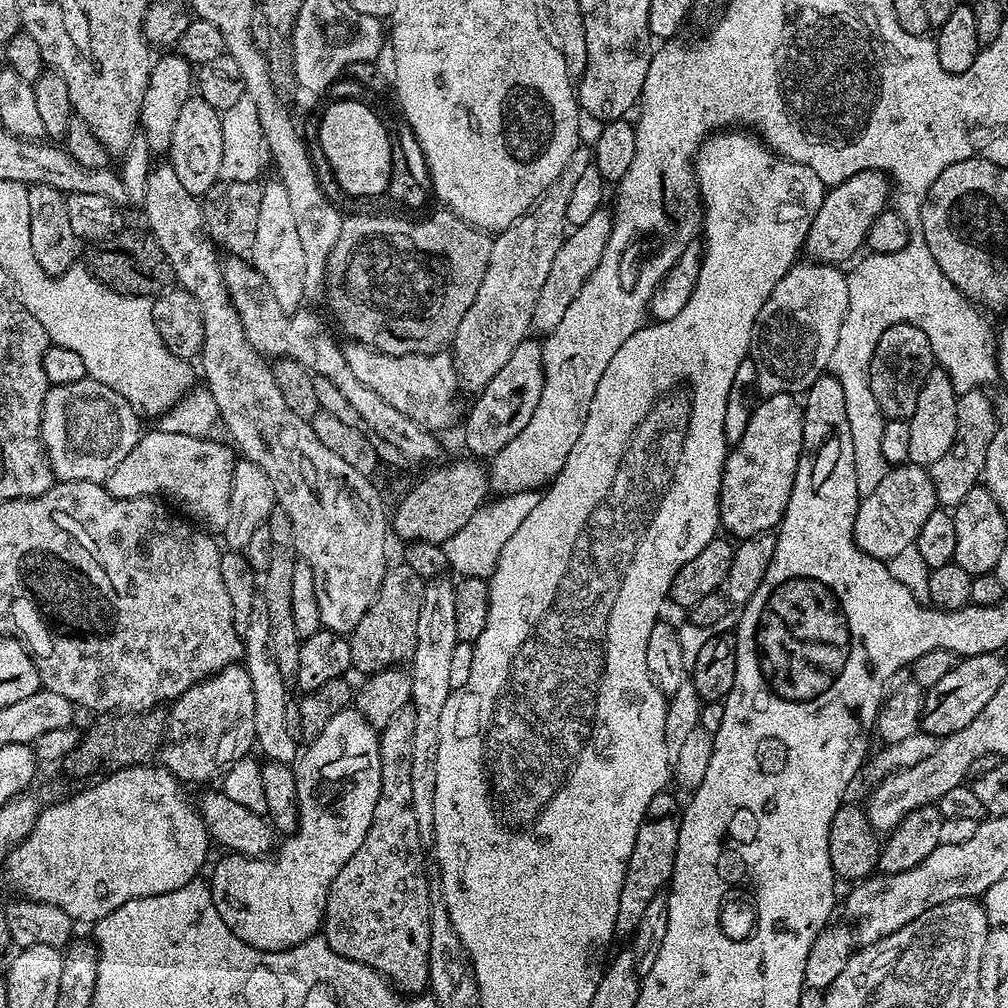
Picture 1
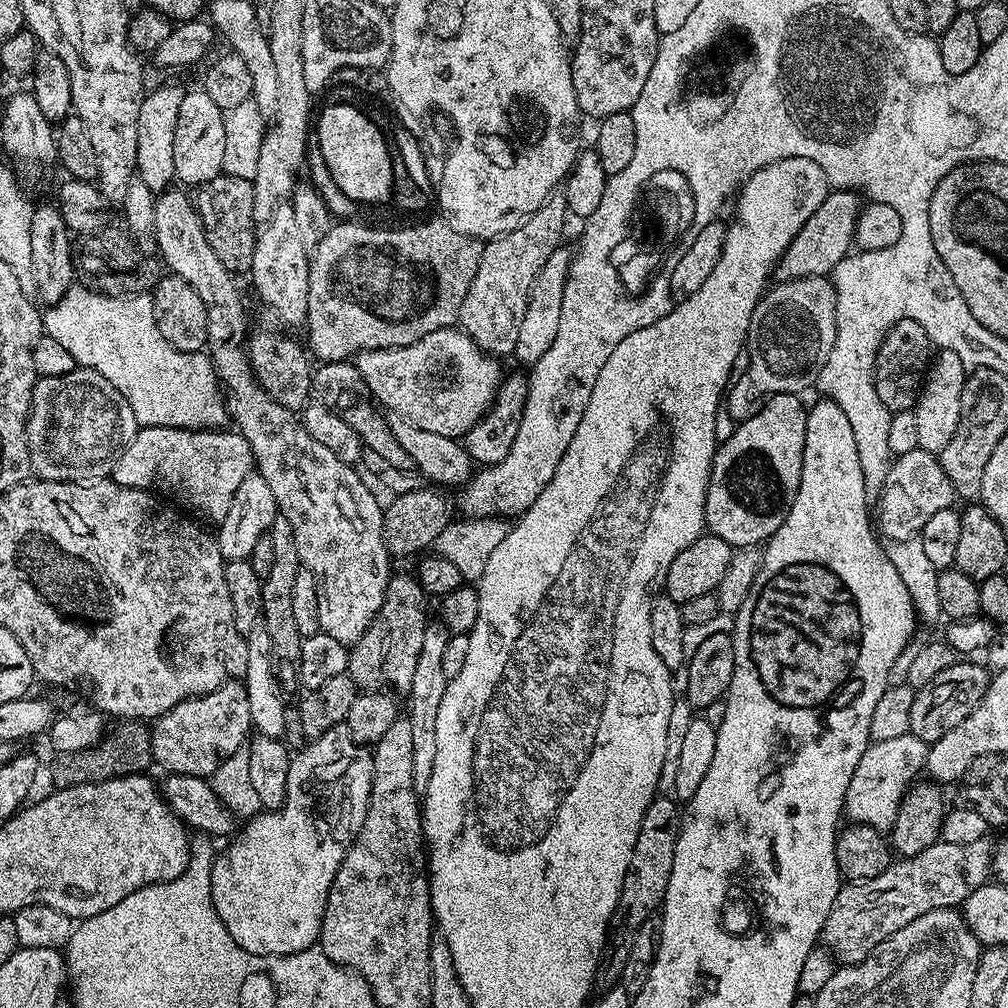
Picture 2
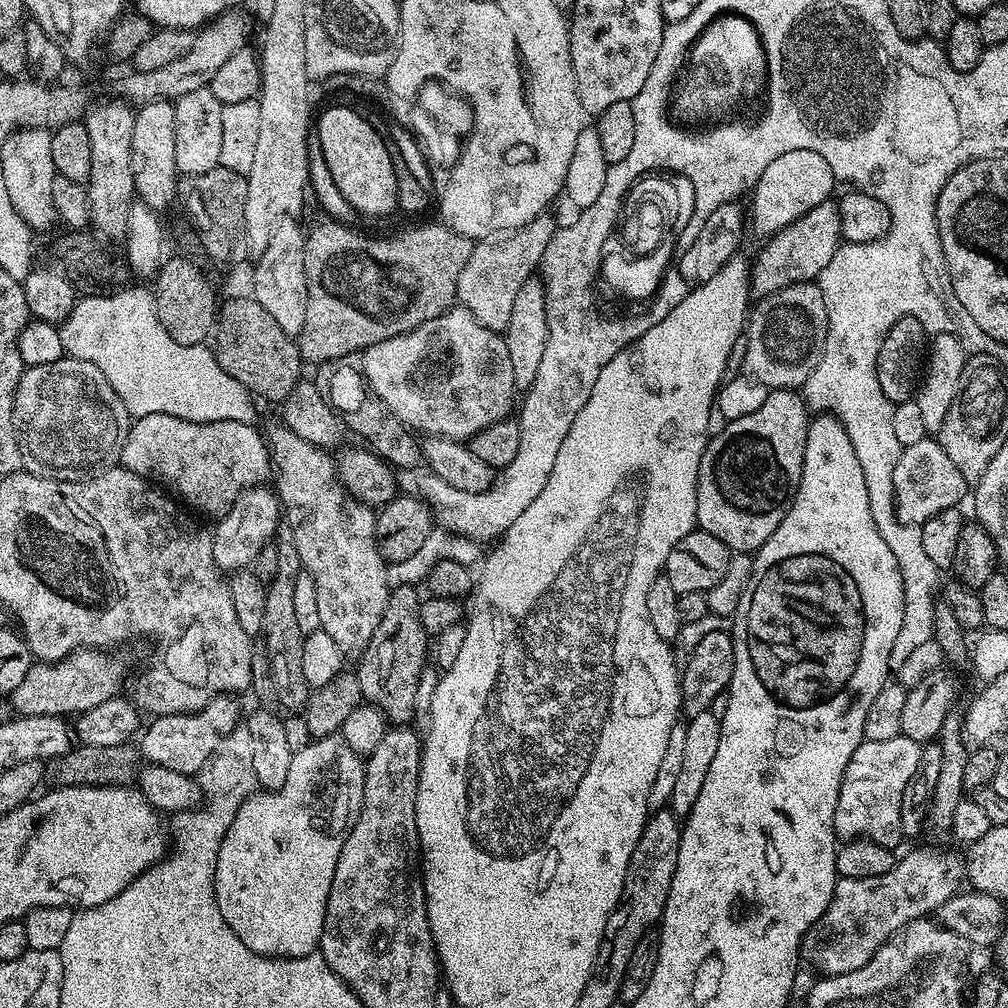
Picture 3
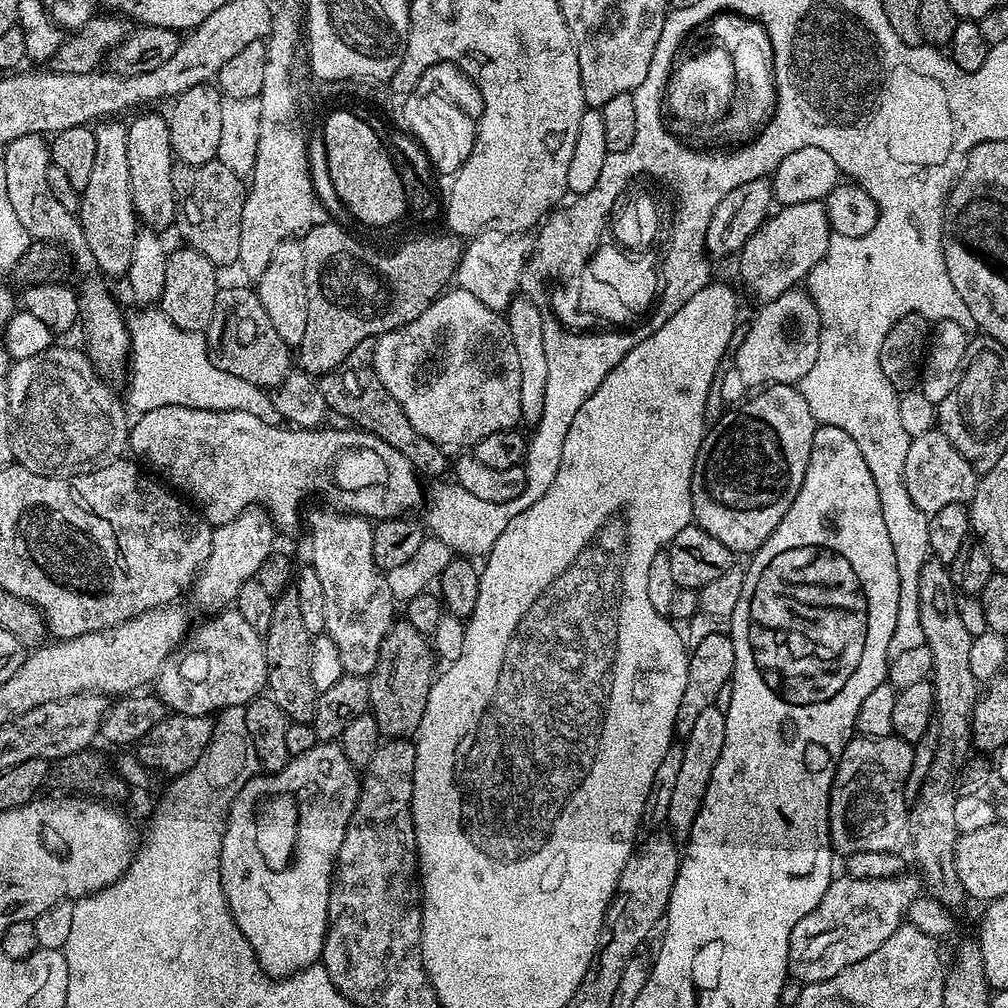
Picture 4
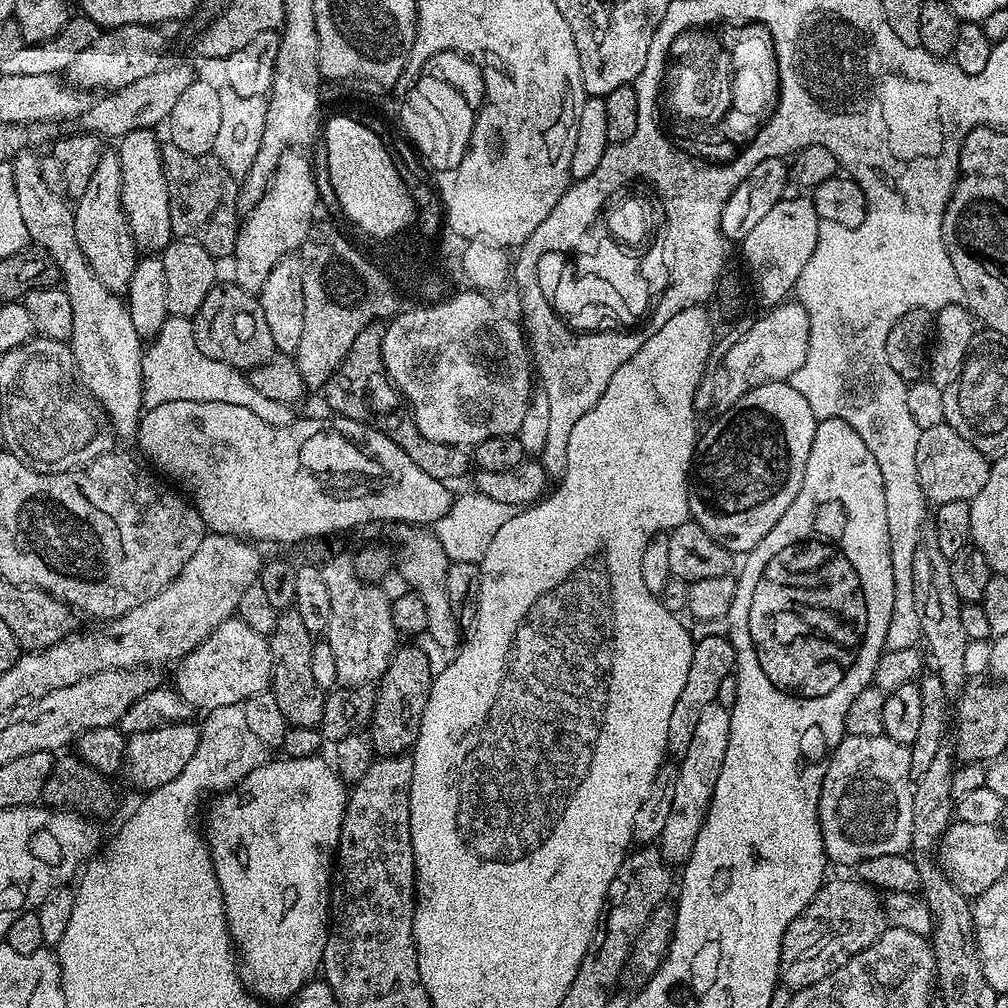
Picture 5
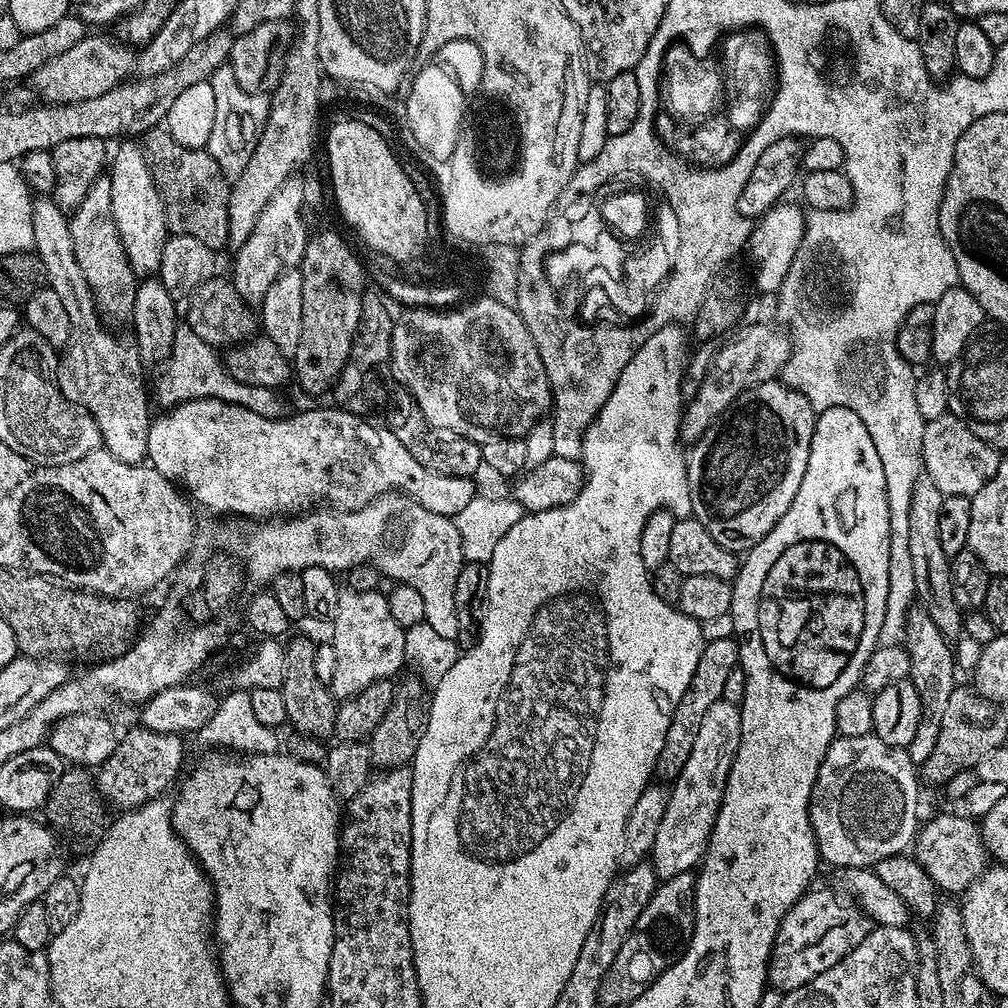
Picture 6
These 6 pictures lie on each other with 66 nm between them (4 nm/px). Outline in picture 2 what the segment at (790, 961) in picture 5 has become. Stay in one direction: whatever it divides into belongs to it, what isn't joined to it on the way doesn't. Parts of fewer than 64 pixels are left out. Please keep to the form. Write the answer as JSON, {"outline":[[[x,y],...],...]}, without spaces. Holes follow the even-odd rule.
{"outline":[[[988,838],[967,846],[954,846],[954,842],[939,839],[934,846],[926,846],[922,854],[889,864],[878,878],[845,883],[824,923],[823,947],[841,965],[857,964],[902,926],[910,926],[914,918],[922,918],[930,910],[963,905],[966,897],[989,879],[993,851],[993,841]]]}

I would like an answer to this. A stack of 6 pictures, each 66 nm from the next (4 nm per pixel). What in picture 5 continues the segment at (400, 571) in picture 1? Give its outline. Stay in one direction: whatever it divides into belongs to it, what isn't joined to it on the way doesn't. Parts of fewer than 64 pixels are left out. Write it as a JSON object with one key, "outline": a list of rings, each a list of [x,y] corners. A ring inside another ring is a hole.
{"outline":[[[408,642],[405,646],[397,647],[392,656],[390,666],[380,675],[378,687],[376,688],[376,705],[372,711],[370,721],[370,735],[372,738],[372,750],[377,757],[402,756],[411,753],[416,746],[416,739],[422,726],[422,714],[426,710],[426,702],[430,698],[430,690],[434,679],[434,667],[432,660],[420,648],[415,648],[415,643]]]}

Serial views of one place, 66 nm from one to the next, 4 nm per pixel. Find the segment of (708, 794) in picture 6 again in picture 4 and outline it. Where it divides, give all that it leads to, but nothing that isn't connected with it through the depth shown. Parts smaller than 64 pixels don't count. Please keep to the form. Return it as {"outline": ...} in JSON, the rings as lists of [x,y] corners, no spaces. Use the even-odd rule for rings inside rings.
{"outline":[[[718,706],[702,710],[694,722],[694,730],[683,737],[682,766],[678,769],[678,779],[670,794],[670,810],[666,821],[667,827],[677,837],[687,837],[694,826],[694,818],[698,818],[698,810],[702,810],[702,798],[706,798],[706,786],[710,786],[714,765],[718,763],[718,754],[722,754],[722,746],[726,743],[726,718],[724,711]]]}

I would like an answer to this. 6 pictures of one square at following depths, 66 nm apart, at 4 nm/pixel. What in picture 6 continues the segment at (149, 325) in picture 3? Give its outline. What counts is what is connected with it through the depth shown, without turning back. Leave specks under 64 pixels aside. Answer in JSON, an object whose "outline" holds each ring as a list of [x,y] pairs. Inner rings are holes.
{"outline":[[[187,322],[181,323],[174,334],[172,355],[163,361],[160,377],[156,380],[156,396],[154,398],[164,404],[175,406],[187,400],[225,400],[231,404],[240,404],[246,410],[254,410],[254,414],[262,414],[262,418],[278,420],[285,415],[286,408],[280,401],[281,393],[274,388],[262,386],[246,386],[238,382],[238,378],[230,375],[224,366],[223,359],[218,355],[217,349],[202,342],[194,330],[190,330]]]}

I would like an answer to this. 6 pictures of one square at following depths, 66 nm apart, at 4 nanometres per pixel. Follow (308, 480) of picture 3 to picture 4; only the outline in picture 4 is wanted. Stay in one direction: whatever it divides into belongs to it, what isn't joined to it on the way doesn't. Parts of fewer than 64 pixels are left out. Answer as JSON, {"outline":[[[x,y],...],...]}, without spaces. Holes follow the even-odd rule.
{"outline":[[[323,506],[324,508],[316,508],[312,513],[307,513],[306,520],[312,523],[312,533],[308,536],[308,548],[312,551],[312,560],[310,566],[314,570],[314,574],[318,574],[318,579],[322,582],[322,591],[326,597],[326,626],[324,632],[334,638],[334,646],[338,646],[338,655],[342,658],[342,666],[345,673],[349,676],[363,676],[365,678],[371,676],[374,666],[380,657],[382,650],[382,642],[386,638],[388,631],[392,629],[394,617],[397,615],[396,608],[392,605],[392,588],[388,585],[389,577],[381,572],[380,568],[374,562],[374,538],[372,537],[373,525],[365,520],[363,516],[353,516],[347,512],[333,510],[331,507]]]}

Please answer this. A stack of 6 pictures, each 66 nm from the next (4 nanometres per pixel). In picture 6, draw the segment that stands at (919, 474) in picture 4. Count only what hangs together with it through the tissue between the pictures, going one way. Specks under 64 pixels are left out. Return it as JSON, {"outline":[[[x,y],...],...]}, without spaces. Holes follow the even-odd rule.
{"outline":[[[945,414],[925,423],[920,451],[922,468],[944,497],[974,497],[986,482],[990,482],[990,478],[994,478],[1002,452],[975,436],[967,419],[959,420],[952,415]]]}

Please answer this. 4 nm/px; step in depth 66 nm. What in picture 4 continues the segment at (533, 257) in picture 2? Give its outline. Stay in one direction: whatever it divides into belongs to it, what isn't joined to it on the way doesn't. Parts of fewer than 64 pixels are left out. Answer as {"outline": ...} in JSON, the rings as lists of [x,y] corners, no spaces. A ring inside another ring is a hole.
{"outline":[[[485,230],[463,245],[456,267],[455,283],[462,290],[470,290],[470,294],[474,294],[482,306],[490,306],[495,312],[503,313],[518,295],[520,279],[533,251],[534,240],[531,235]]]}

